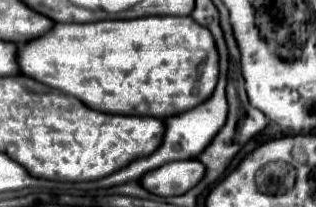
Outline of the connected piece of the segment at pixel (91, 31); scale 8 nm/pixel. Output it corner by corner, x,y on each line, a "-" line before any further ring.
148,16
134,20
102,20
92,24
56,24
42,38
30,40
18,50
24,74
76,96
86,106
110,114
140,114
170,118
182,114
214,94
220,64
214,36
190,16

